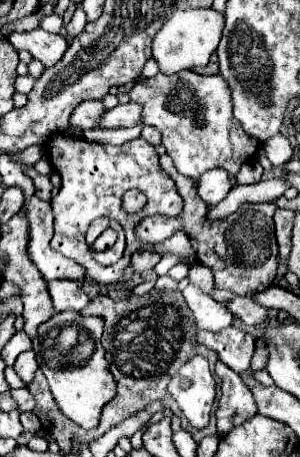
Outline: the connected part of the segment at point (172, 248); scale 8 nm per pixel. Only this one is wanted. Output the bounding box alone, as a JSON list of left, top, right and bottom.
[44,134,200,286]

